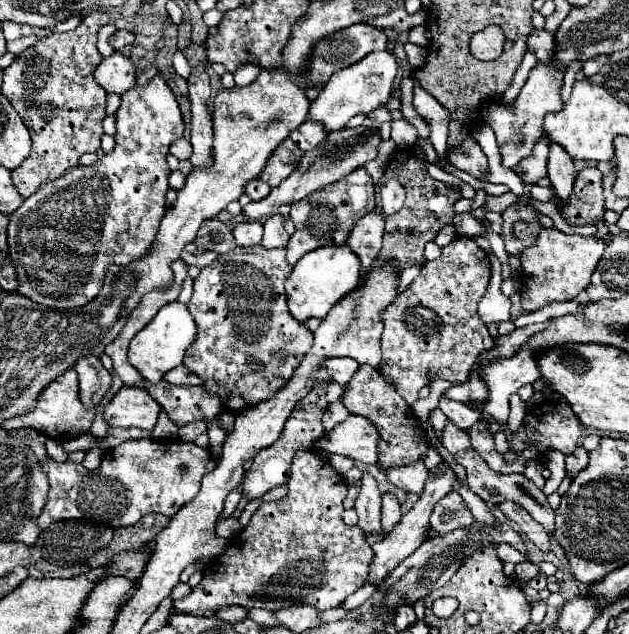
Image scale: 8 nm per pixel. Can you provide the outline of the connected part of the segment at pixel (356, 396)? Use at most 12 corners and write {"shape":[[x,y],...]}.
{"shape":[[372,366],[342,404],[380,430],[382,470],[422,458],[428,440],[412,408]]}

